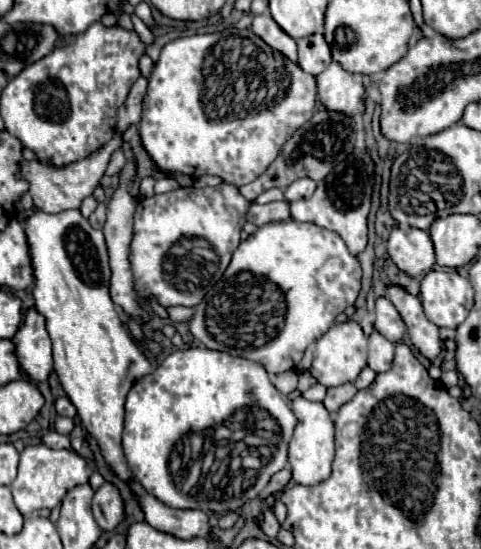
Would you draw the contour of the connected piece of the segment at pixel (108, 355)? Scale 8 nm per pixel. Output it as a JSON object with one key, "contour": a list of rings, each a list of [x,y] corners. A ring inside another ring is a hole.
{"contour":[[[33,207],[33,215],[23,221],[23,231],[29,243],[31,267],[33,267],[33,297],[37,311],[45,317],[45,327],[53,343],[53,361],[55,373],[71,399],[77,407],[77,415],[81,417],[83,427],[91,437],[99,441],[99,447],[111,465],[111,469],[121,477],[129,479],[131,471],[123,459],[121,449],[121,431],[123,431],[123,413],[125,413],[125,397],[135,381],[149,375],[151,363],[143,355],[143,351],[133,343],[127,327],[123,325],[119,311],[109,295],[109,255],[107,245],[103,239],[103,231],[97,231],[89,225],[89,219],[81,215],[79,209],[69,209],[61,213],[45,213]]]}

